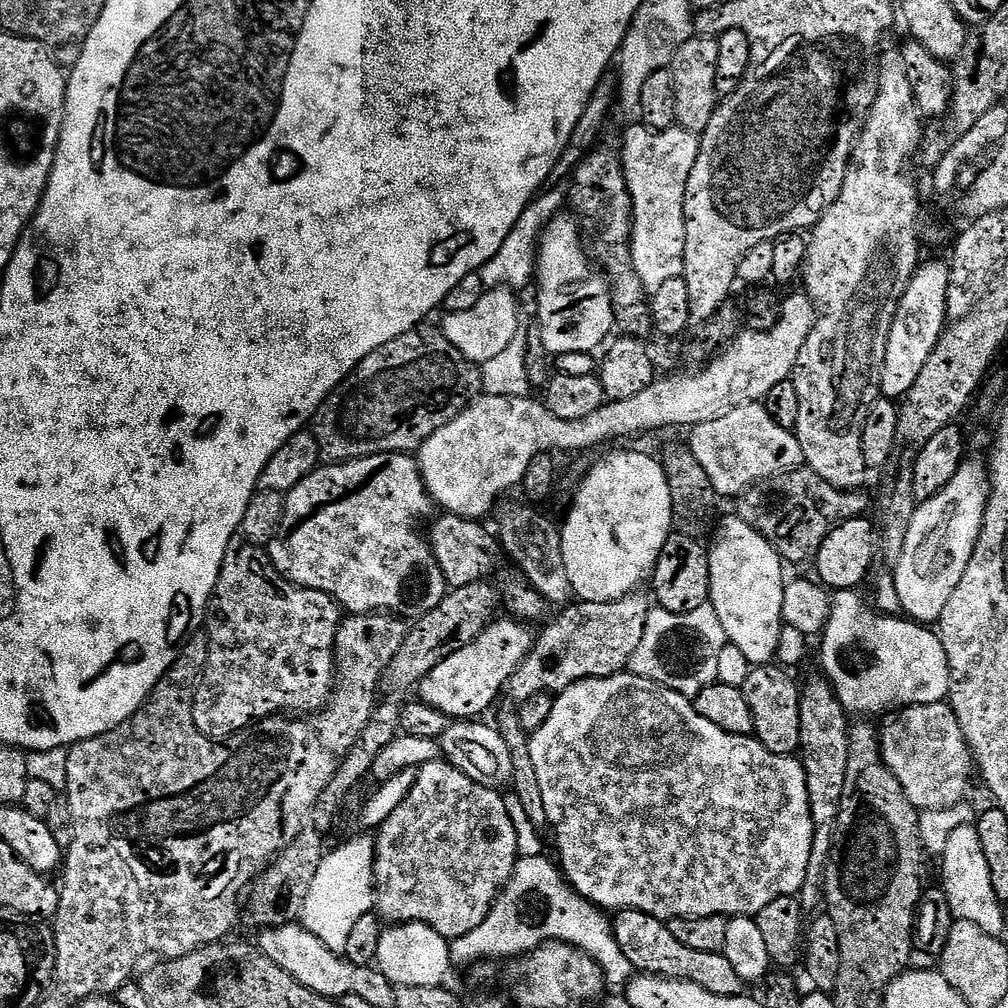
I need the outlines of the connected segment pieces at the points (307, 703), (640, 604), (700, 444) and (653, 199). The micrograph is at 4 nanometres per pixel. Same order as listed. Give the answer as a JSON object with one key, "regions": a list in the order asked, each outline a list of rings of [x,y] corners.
{"regions":[[[[233,542],[228,546],[228,553],[220,571],[220,577],[212,591],[212,602],[208,605],[206,629],[208,628],[208,644],[206,643],[206,663],[202,669],[202,683],[196,689],[194,702],[194,722],[202,734],[212,740],[223,741],[231,738],[253,724],[267,720],[277,714],[315,714],[321,708],[328,707],[334,691],[334,653],[336,650],[336,635],[342,623],[342,609],[331,596],[324,592],[316,592],[313,588],[299,588],[291,584],[274,566],[271,556],[263,547],[247,542]]],[[[637,590],[610,602],[569,603],[553,624],[543,625],[544,633],[535,637],[530,654],[512,676],[513,701],[534,698],[542,692],[559,694],[580,680],[617,676],[625,671],[638,642],[642,642],[642,634],[646,634],[646,622],[654,607],[645,592]]],[[[760,402],[738,406],[710,422],[695,425],[691,432],[692,453],[702,469],[706,470],[720,498],[735,498],[761,480],[805,467],[802,446],[795,431],[778,426]]],[[[636,122],[633,128],[624,132],[624,148],[619,149],[619,154],[624,163],[624,177],[632,199],[632,268],[638,274],[645,293],[654,293],[658,286],[670,282],[670,278],[681,278],[684,275],[686,182],[690,182],[690,170],[694,170],[694,162],[698,162],[699,153],[700,136],[679,126],[657,130],[647,128],[643,122]]]]}

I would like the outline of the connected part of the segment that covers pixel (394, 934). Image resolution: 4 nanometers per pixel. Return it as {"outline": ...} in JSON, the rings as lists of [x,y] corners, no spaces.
{"outline":[[[392,924],[384,928],[382,938],[378,942],[378,954],[375,967],[391,984],[405,988],[406,986],[441,987],[448,976],[448,968],[453,967],[452,949],[449,941],[438,934],[428,924]]]}

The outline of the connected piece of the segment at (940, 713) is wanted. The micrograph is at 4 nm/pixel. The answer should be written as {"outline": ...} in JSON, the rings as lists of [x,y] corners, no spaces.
{"outline":[[[951,703],[919,704],[889,720],[880,732],[880,756],[898,778],[908,801],[924,814],[954,807],[968,792],[968,775],[973,775],[974,761]]]}

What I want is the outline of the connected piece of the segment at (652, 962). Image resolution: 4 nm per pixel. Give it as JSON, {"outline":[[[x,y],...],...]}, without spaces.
{"outline":[[[620,910],[614,916],[614,931],[618,946],[622,946],[622,954],[626,954],[626,958],[630,958],[632,967],[637,973],[694,982],[698,986],[702,986],[702,990],[710,990],[710,994],[718,994],[719,996],[745,995],[745,981],[740,980],[738,974],[734,974],[734,966],[730,966],[730,958],[726,958],[723,952],[706,954],[702,950],[690,950],[690,946],[682,946],[682,942],[678,942],[678,938],[674,938],[674,934],[670,934],[668,925],[663,920],[648,916],[644,912]]]}

